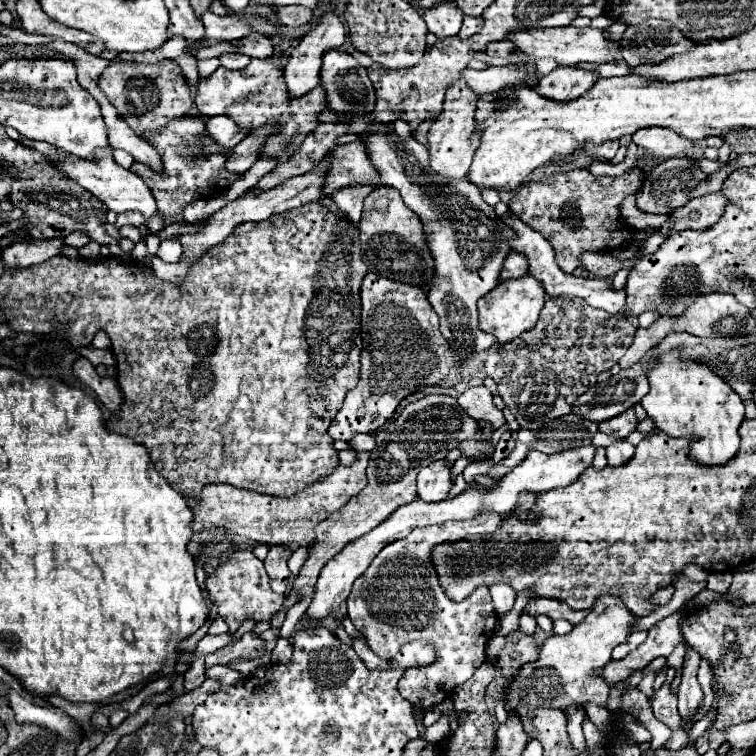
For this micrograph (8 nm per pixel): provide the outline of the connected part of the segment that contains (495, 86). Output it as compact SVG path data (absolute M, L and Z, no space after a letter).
M487 67L485 71L475 71L475 69L465 69L461 71L461 77L473 89L475 95L481 93L497 93L499 89L519 83L519 81L529 81L529 85L537 85L539 75L527 77L523 71L511 69L511 67Z

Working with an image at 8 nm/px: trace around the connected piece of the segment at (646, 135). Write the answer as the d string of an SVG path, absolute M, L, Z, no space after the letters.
M661 127L639 129L637 133L633 133L633 143L637 143L649 155L659 157L659 159L671 159L671 157L685 155L695 145L693 141L679 137L671 129L661 129Z

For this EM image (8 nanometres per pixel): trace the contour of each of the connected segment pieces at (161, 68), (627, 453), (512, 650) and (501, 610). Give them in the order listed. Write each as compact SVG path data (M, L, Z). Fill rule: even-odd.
M163 59L155 65L143 65L143 63L111 65L99 77L99 85L101 91L109 97L109 101L113 101L113 105L119 109L121 119L125 119L125 123L139 137L145 137L145 133L153 133L165 127L173 119L185 117L193 105L187 79L183 77L181 67L171 59Z
M618 439L606 447L606 457L609 459L609 463L619 463L619 461L625 461L634 455L635 448L626 439Z
M513 631L507 635L507 643L497 657L497 665L501 667L503 677L511 679L517 675L521 665L535 661L535 659L537 659L537 645L535 645L533 637Z
M497 583L497 585L491 585L489 591L491 591L491 597L493 597L493 605L495 605L497 615L505 615L505 613L509 613L513 609L515 591L509 585Z

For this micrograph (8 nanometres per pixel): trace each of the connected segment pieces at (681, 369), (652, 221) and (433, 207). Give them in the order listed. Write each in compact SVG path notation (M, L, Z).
M677 351L665 353L655 367L647 369L649 393L641 399L647 417L659 431L671 437L695 435L689 459L703 467L719 467L733 459L739 451L739 425L743 421L741 397L709 367L695 361L683 361Z
M627 197L621 205L621 217L623 221L631 227L631 229L661 229L661 225L665 225L665 221L669 221L667 215L647 215L647 213L641 213L637 209L635 197Z
M373 123L369 133L375 133L375 135L369 135L365 139L367 153L369 153L375 169L381 173L381 185L395 187L401 193L405 205L409 209L413 209L425 225L425 233L429 239L427 243L429 243L429 249L433 253L433 263L435 263L435 273L433 273L433 281L427 291L427 297L429 297L429 303L433 305L435 313L441 319L443 337L447 339L449 347L461 361L471 353L481 353L481 351L489 349L493 343L497 343L497 339L479 329L477 301L479 301L479 297L489 293L493 287L497 287L499 275L503 269L503 261L511 251L509 241L513 239L513 229L509 229L509 225L505 225L495 215L495 209L483 201L481 191L477 187L473 187L467 179L451 181L445 177L433 177L433 171L429 169L429 155L427 155L425 145L421 145L421 143L409 145L411 141L403 141L399 137L387 137L379 123Z

